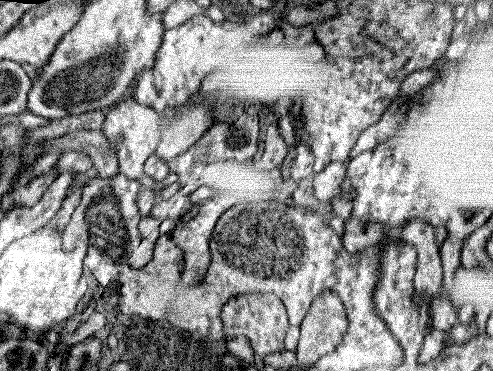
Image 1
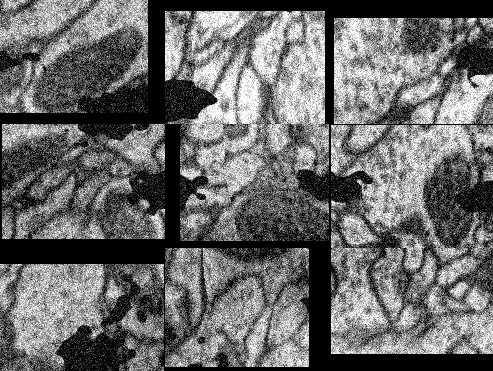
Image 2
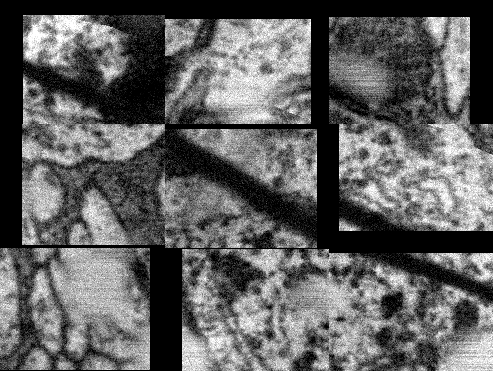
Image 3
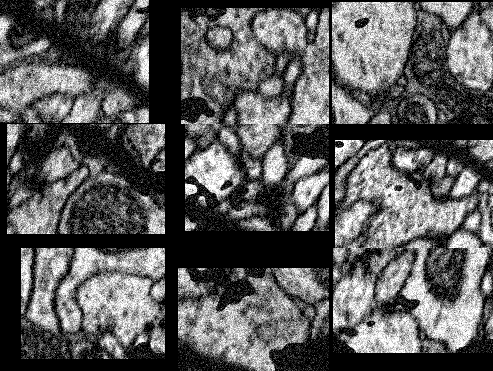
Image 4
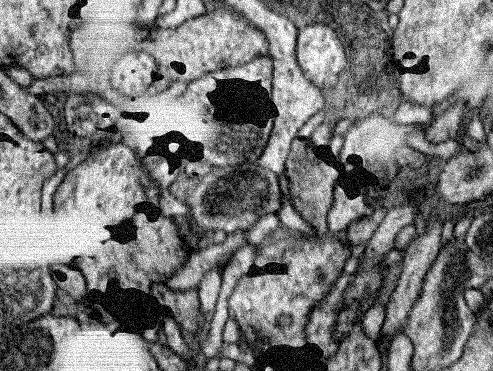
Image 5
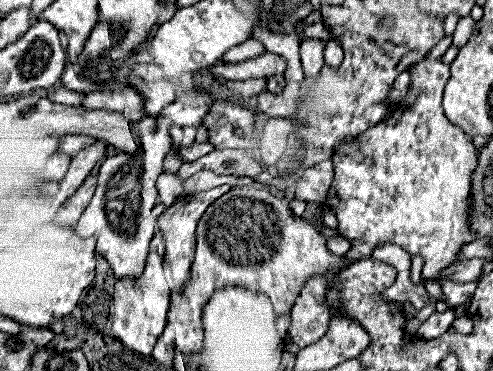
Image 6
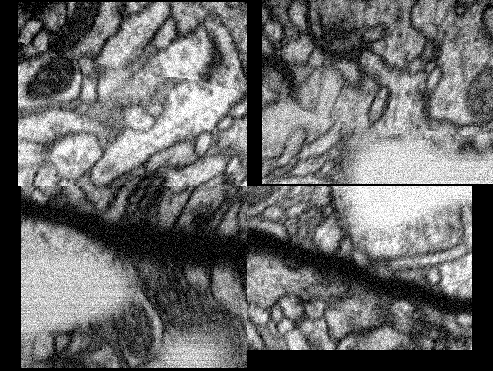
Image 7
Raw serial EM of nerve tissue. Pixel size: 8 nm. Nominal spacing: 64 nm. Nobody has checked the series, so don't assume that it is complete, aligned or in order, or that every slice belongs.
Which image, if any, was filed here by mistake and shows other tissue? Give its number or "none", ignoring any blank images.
3

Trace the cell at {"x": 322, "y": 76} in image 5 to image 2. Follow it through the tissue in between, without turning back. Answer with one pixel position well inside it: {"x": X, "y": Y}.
{"x": 154, "y": 368}

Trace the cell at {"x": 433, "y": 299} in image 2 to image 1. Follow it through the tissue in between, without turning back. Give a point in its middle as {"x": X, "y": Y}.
{"x": 444, "y": 317}

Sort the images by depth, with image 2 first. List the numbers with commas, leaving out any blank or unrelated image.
2, 1, 6, 4, 7, 5

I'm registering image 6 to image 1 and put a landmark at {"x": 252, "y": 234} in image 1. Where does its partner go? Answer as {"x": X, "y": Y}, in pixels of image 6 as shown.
{"x": 239, "y": 220}

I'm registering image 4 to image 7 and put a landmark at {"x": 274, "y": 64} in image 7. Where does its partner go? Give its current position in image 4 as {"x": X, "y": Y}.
{"x": 284, "y": 180}

